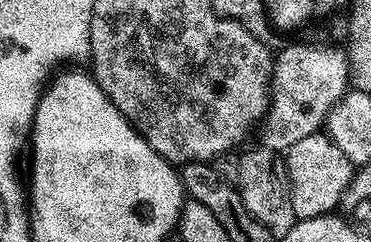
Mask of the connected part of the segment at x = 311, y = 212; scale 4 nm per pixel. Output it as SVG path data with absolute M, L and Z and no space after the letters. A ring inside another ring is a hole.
M327 133L311 134L289 146L286 151L288 179L290 180L290 204L294 204L297 219L313 218L333 213L336 205L349 193L354 177L354 167L342 149Z

